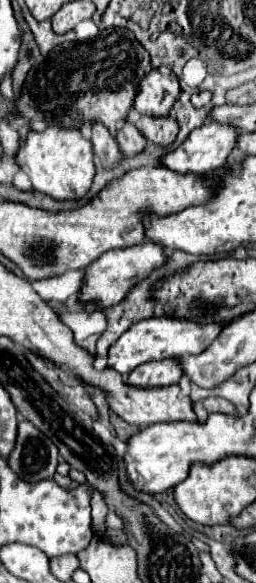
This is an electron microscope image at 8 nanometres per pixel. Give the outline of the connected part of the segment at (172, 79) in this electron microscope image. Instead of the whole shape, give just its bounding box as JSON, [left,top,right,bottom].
[133,68,181,116]

